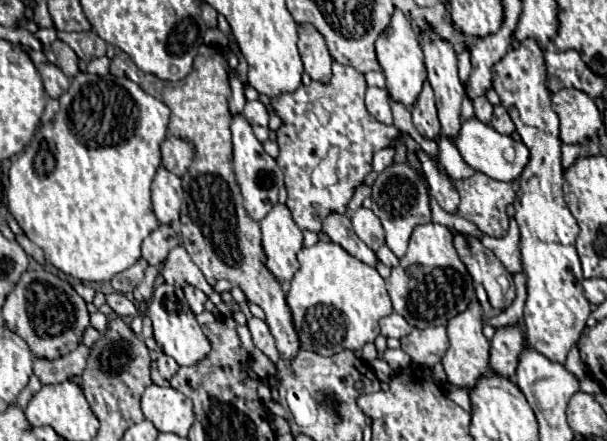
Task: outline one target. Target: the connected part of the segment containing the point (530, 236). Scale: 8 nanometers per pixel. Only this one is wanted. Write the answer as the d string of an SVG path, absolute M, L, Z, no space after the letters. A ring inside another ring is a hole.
M526 39L520 43L518 49L510 49L502 63L494 67L494 91L500 95L502 107L512 117L516 131L520 133L522 141L530 149L530 163L524 167L520 175L520 189L516 191L514 209L516 209L516 223L520 227L520 257L522 257L522 269L526 275L526 307L524 307L524 325L526 325L526 341L542 353L546 359L554 363L564 363L568 351L576 345L582 329L586 327L586 319L590 317L590 303L584 297L582 291L582 267L580 257L576 253L576 239L578 239L578 223L572 217L564 193L562 193L562 165L560 165L560 131L558 131L558 115L554 113L550 105L550 91L546 87L546 65L542 57L542 49L532 41Z

